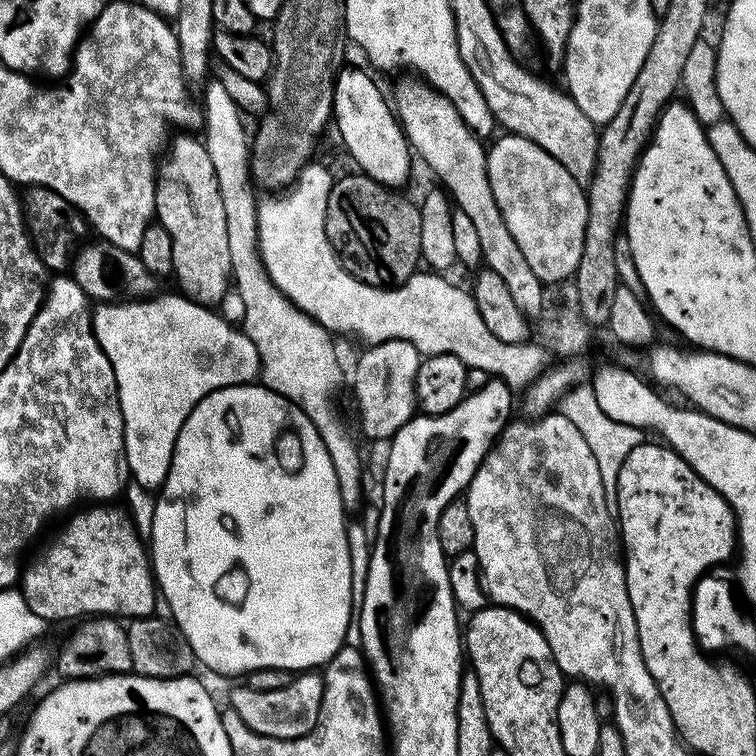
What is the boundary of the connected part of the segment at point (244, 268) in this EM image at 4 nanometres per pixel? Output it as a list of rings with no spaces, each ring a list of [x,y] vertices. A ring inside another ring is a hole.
[[[215,78],[207,81],[208,89],[204,92],[202,103],[202,139],[206,154],[210,154],[210,162],[214,165],[214,174],[218,174],[218,194],[222,194],[222,206],[226,209],[226,238],[230,238],[230,262],[232,263],[232,280],[234,292],[240,295],[240,304],[244,307],[244,324],[242,331],[248,335],[250,342],[254,342],[254,350],[258,350],[260,359],[260,375],[265,388],[272,392],[279,392],[291,404],[297,404],[314,422],[314,430],[322,438],[326,446],[326,454],[330,454],[330,462],[334,466],[334,478],[338,478],[338,494],[342,494],[345,509],[352,510],[360,504],[360,495],[364,492],[364,468],[356,457],[356,448],[332,405],[332,395],[340,388],[340,360],[332,349],[333,337],[328,329],[314,319],[307,316],[301,308],[294,306],[294,302],[287,300],[274,286],[274,282],[266,274],[264,262],[260,259],[260,245],[256,243],[256,205],[257,197],[252,197],[252,180],[250,175],[250,132],[244,129],[245,117],[240,107],[230,98],[226,86]]]

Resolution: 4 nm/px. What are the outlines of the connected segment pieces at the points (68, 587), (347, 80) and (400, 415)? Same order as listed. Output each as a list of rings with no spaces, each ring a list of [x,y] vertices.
[[[92,506],[89,512],[77,511],[72,521],[57,534],[52,540],[52,545],[33,562],[32,565],[23,569],[22,575],[18,581],[19,591],[23,592],[24,600],[30,606],[30,610],[34,610],[34,614],[38,614],[38,618],[42,618],[46,622],[52,620],[72,620],[77,618],[92,616],[111,616],[113,618],[139,618],[141,616],[151,616],[157,611],[156,600],[158,604],[158,589],[156,586],[156,578],[152,574],[152,561],[150,559],[149,549],[146,547],[145,541],[136,532],[136,527],[132,524],[132,518],[128,515],[123,507],[112,508],[116,506]]]
[[[341,67],[334,86],[334,128],[340,131],[340,140],[352,155],[359,171],[374,178],[379,184],[404,186],[412,168],[414,152],[398,121],[393,105],[380,93],[380,88],[360,68]]]
[[[387,340],[363,350],[352,372],[352,392],[356,395],[360,428],[370,439],[388,442],[417,411],[416,375],[422,354],[408,340]]]

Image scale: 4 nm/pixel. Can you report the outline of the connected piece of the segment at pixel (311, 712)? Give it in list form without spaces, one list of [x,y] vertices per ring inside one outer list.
[[[308,670],[297,675],[285,689],[254,690],[247,686],[234,689],[230,711],[238,714],[238,718],[242,718],[242,722],[246,722],[250,730],[254,730],[254,734],[262,734],[266,738],[293,740],[302,738],[310,734],[310,730],[314,730],[318,714],[322,710],[323,697],[323,675],[319,671]]]

